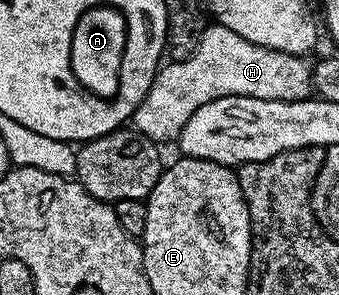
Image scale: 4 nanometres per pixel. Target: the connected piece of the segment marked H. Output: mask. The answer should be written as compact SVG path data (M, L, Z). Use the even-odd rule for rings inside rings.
M218 24L208 25L201 44L187 58L160 65L153 84L133 112L134 129L157 144L174 143L195 112L221 96L253 96L261 100L299 102L313 94L313 66L306 57L270 50L229 32Z

